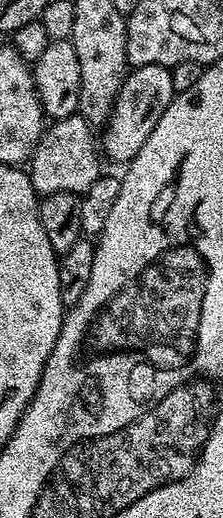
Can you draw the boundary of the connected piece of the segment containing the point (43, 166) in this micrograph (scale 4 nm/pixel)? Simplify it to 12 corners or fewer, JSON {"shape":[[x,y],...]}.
{"shape":[[82,114],[50,121],[27,163],[38,195],[84,195],[103,175]]}

